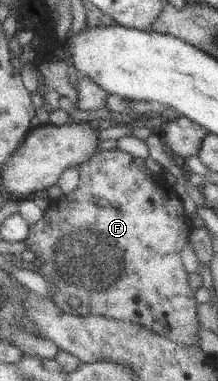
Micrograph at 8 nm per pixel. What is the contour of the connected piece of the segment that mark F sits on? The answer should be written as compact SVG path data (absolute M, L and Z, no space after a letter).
M117 148L95 152L89 160L80 165L80 184L77 184L77 189L52 201L44 210L44 215L40 221L30 225L30 227L29 236L24 242L37 256L39 274L55 286L55 289L51 291L51 296L53 296L53 301L59 305L59 309L65 311L65 313L84 317L87 315L103 315L103 317L111 319L133 321L133 323L139 323L139 325L147 327L153 333L169 337L169 340L175 341L175 343L199 345L199 327L201 327L201 322L197 318L198 303L195 298L195 290L193 290L193 286L189 282L189 274L185 271L183 261L181 261L181 251L187 245L193 229L191 220L189 215L185 213L183 201L181 201L181 197L175 191L174 186L166 182L163 174L151 172L146 166L145 159L127 154L127 152L122 152Z

